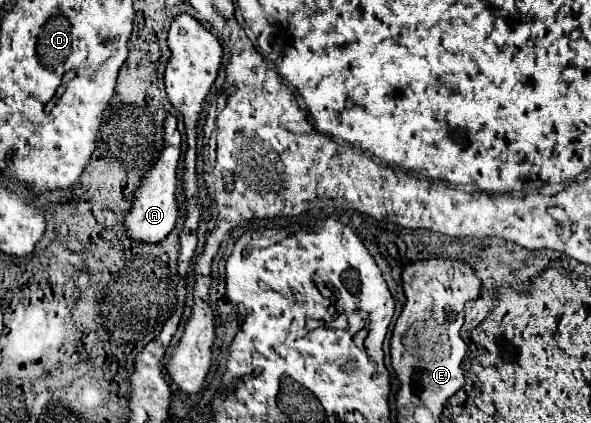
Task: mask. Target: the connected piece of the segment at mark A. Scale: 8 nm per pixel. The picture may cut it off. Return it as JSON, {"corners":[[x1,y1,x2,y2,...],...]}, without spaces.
{"corners":[[168,115,164,121,164,151,160,153,156,165,142,179,138,191,134,193,134,205,130,207,124,219,124,225,132,239,144,243,158,243,164,237,168,237,168,233,176,227,176,221,180,217,178,199,176,199,176,191,178,191,176,171,180,161,180,149,182,149,182,135,178,131,178,119,174,115]]}

